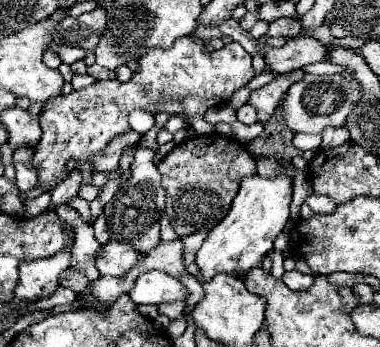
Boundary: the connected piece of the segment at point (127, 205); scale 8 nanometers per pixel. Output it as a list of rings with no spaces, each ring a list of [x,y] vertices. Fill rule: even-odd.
[[[136,149],[132,165],[130,165],[130,179],[126,183],[122,183],[122,187],[114,193],[112,201],[104,205],[104,217],[106,217],[106,227],[110,233],[112,241],[124,241],[124,243],[132,243],[132,247],[136,247],[138,251],[148,253],[150,249],[154,249],[160,239],[160,213],[158,213],[158,205],[156,199],[160,193],[164,193],[162,187],[162,175],[154,165],[154,151],[150,149]]]

